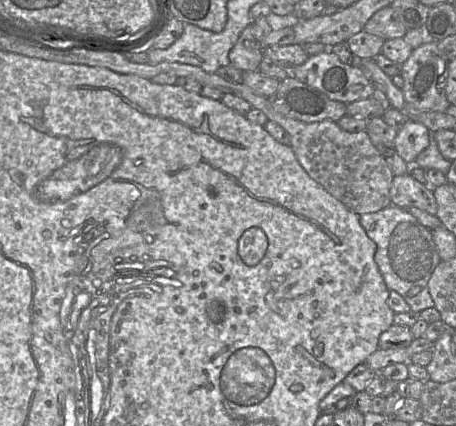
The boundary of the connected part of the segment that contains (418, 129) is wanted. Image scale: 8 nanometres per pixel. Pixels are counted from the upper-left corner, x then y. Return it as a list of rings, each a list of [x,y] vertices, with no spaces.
[[[413,121],[404,124],[394,141],[394,149],[407,164],[413,164],[417,156],[428,146],[429,129]]]

